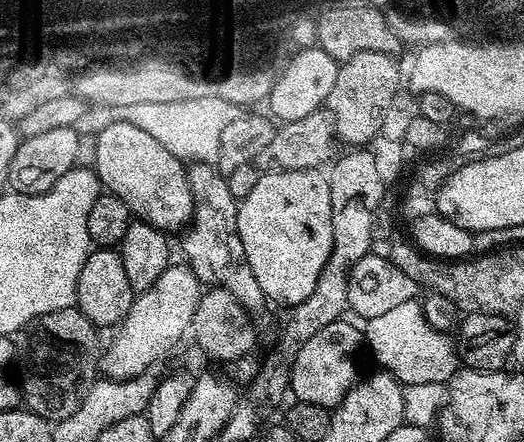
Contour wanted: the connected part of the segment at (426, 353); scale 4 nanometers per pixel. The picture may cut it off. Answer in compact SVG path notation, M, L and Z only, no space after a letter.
M405 301L397 304L382 316L366 321L363 336L376 358L388 373L394 374L400 383L408 384L445 384L459 368L456 345L444 331L433 329L417 301Z

